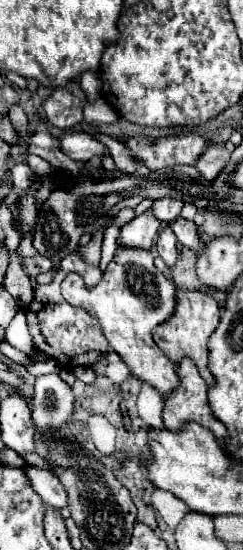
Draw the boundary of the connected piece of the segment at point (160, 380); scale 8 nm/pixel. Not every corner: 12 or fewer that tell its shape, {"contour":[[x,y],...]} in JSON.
{"contour":[[118,248],[98,286],[62,292],[96,314],[132,376],[162,396],[180,380],[152,338],[176,286],[150,252]]}

